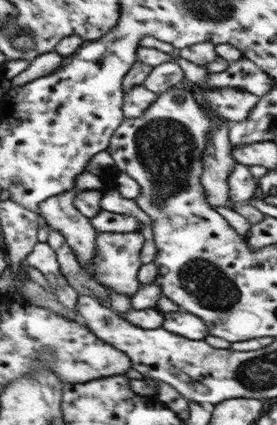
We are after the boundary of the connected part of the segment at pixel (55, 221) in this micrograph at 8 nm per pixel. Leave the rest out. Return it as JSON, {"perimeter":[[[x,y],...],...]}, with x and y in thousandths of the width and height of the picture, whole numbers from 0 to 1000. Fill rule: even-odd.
{"perimeter":[[[271,442],[256,449],[166,466],[141,478],[137,504],[170,520],[177,536],[213,544],[231,555],[238,572],[245,572],[274,600],[278,614],[296,628],[310,628],[336,616],[332,607],[347,591],[347,553],[354,548],[329,529],[329,513],[310,511],[267,487],[264,473],[278,452],[282,442]]]}

